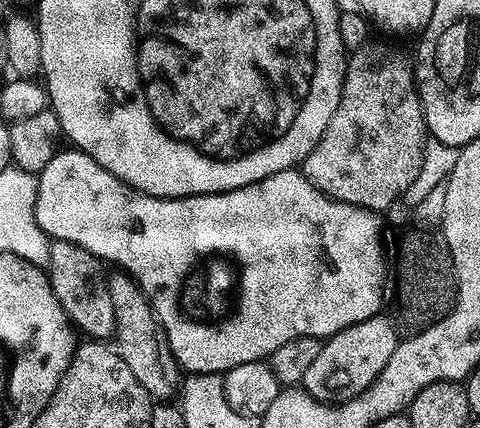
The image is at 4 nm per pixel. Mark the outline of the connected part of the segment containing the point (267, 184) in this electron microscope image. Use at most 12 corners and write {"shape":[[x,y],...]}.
{"shape":[[76,147],[45,236],[141,286],[186,374],[382,312],[383,221],[296,168],[152,197]]}

